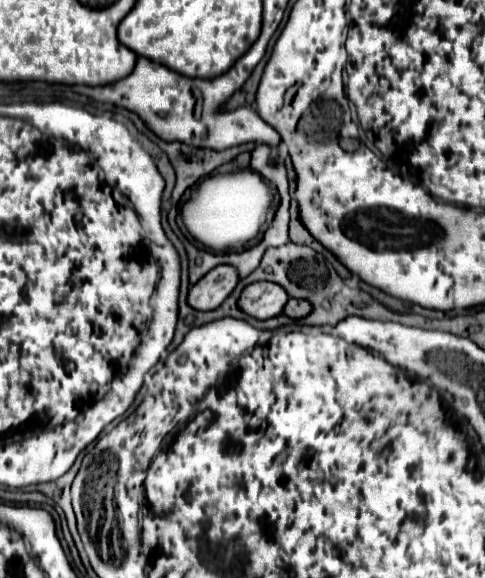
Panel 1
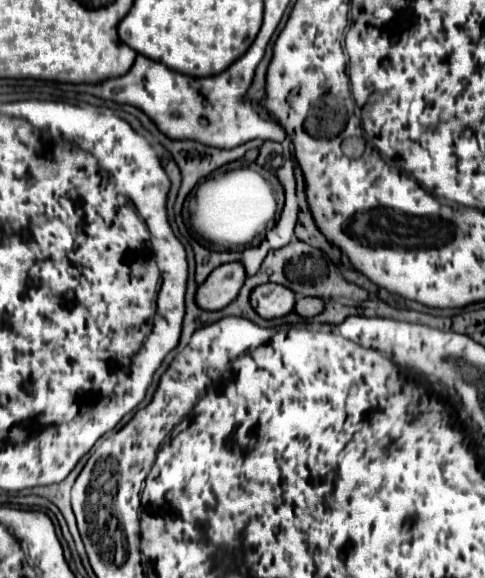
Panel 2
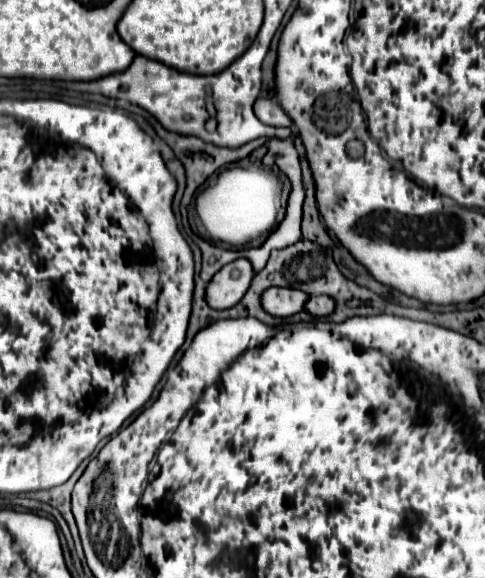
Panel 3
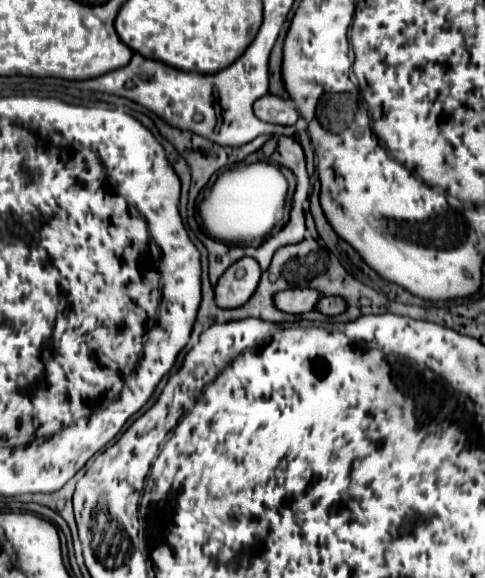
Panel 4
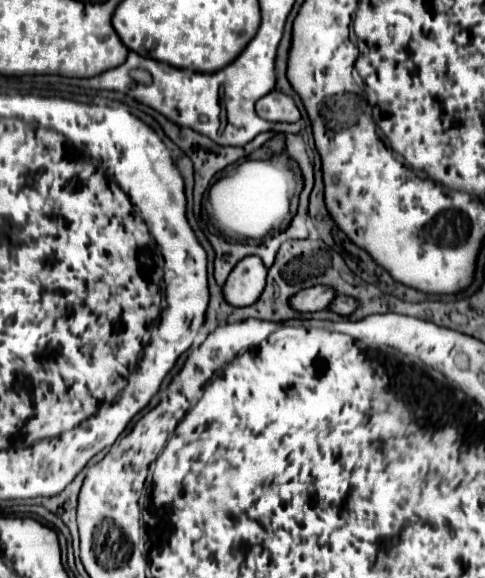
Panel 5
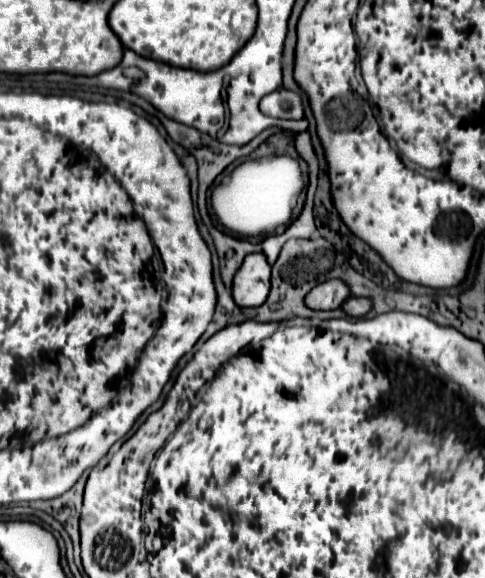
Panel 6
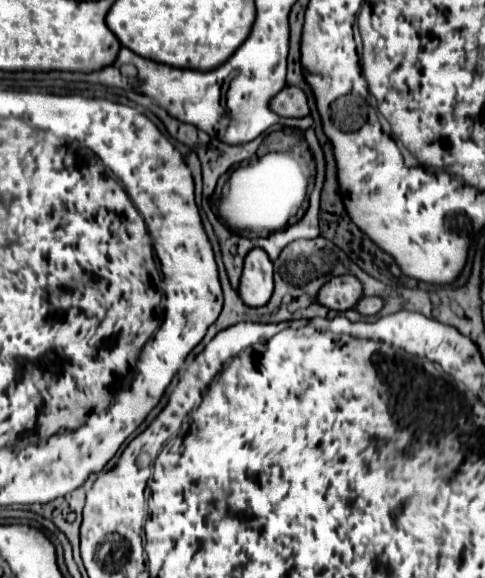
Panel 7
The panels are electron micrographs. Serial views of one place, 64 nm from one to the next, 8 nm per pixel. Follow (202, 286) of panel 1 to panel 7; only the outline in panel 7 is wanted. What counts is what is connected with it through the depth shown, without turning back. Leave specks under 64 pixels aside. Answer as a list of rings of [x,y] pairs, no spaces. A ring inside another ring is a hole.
[[[254,248],[244,260],[238,296],[246,306],[264,306],[270,300],[272,290],[272,262],[264,250]]]

